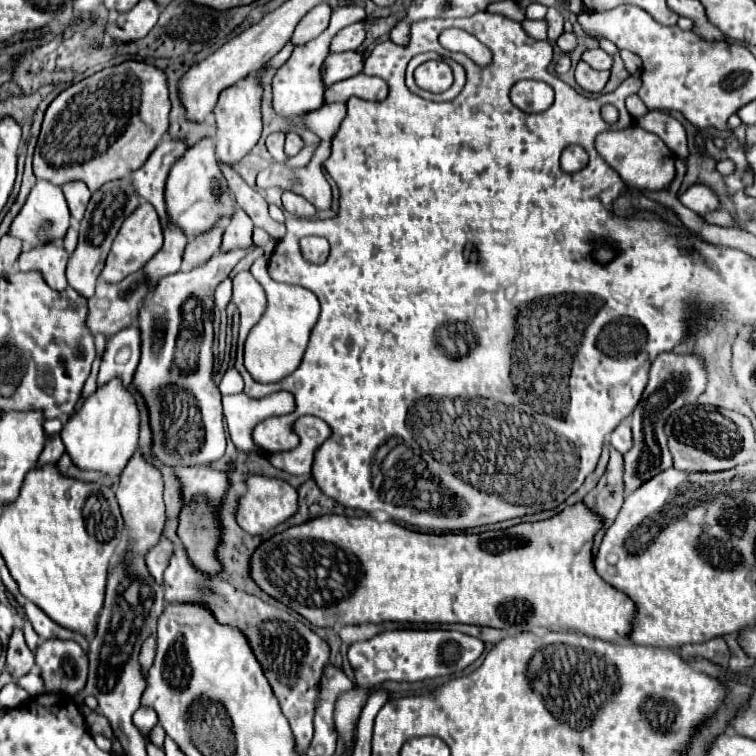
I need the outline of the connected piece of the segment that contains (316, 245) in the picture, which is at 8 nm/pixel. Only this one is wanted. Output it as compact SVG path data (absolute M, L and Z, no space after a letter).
M313 236L313 262L315 264L323 262L327 258L327 254L329 254L329 242L319 236Z

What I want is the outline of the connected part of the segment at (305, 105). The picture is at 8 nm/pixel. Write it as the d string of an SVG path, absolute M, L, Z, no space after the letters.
M341 6L337 10L333 10L333 16L331 16L331 22L327 26L327 30L317 36L315 40L311 42L305 42L303 46L295 46L293 54L289 56L289 60L277 70L275 78L273 78L273 110L279 114L279 116L295 116L295 114L305 114L305 112L311 112L311 110L317 110L321 108L321 104L325 102L323 100L323 92L325 92L325 84L323 84L323 62L325 58L329 56L329 46L331 46L331 40L333 36L353 24L353 22L359 22L363 20L367 14L361 6Z

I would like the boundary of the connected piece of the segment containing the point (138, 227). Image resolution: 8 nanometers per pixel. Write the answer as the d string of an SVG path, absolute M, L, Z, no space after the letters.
M143 202L137 206L137 210L125 218L115 242L113 242L113 248L109 252L109 258L107 258L107 264L101 272L101 278L105 282L121 282L125 276L133 274L135 270L141 270L161 248L163 244L163 228L161 228L161 222L159 222L159 216L155 212L155 208L149 204L149 202Z

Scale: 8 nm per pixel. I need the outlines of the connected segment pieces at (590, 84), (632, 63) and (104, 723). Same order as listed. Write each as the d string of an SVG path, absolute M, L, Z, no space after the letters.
M581 60L575 68L575 80L583 90L599 92L609 80L609 70L593 70L591 66L587 66L587 62Z
M621 50L621 58L623 58L623 62L625 62L625 68L627 68L631 74L635 74L635 72L641 70L641 58L639 58L637 54L633 54L633 52L629 52L629 50Z
M92 712L89 716L89 731L93 733L103 734L105 737L111 739L113 737L113 730L108 722L108 720L96 712Z

